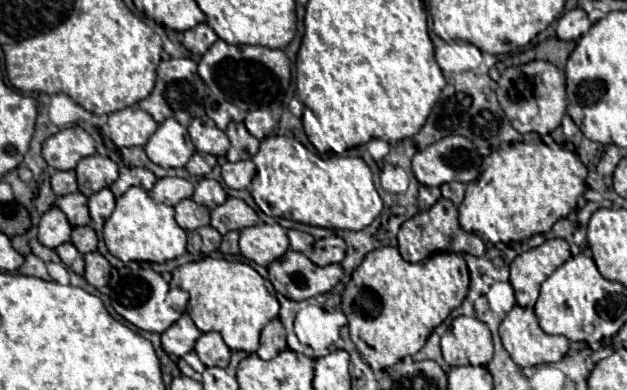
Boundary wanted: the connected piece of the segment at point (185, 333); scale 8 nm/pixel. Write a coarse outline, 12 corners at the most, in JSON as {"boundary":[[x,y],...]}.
{"boundary":[[188,313],[162,333],[162,349],[182,357],[202,333]]}

